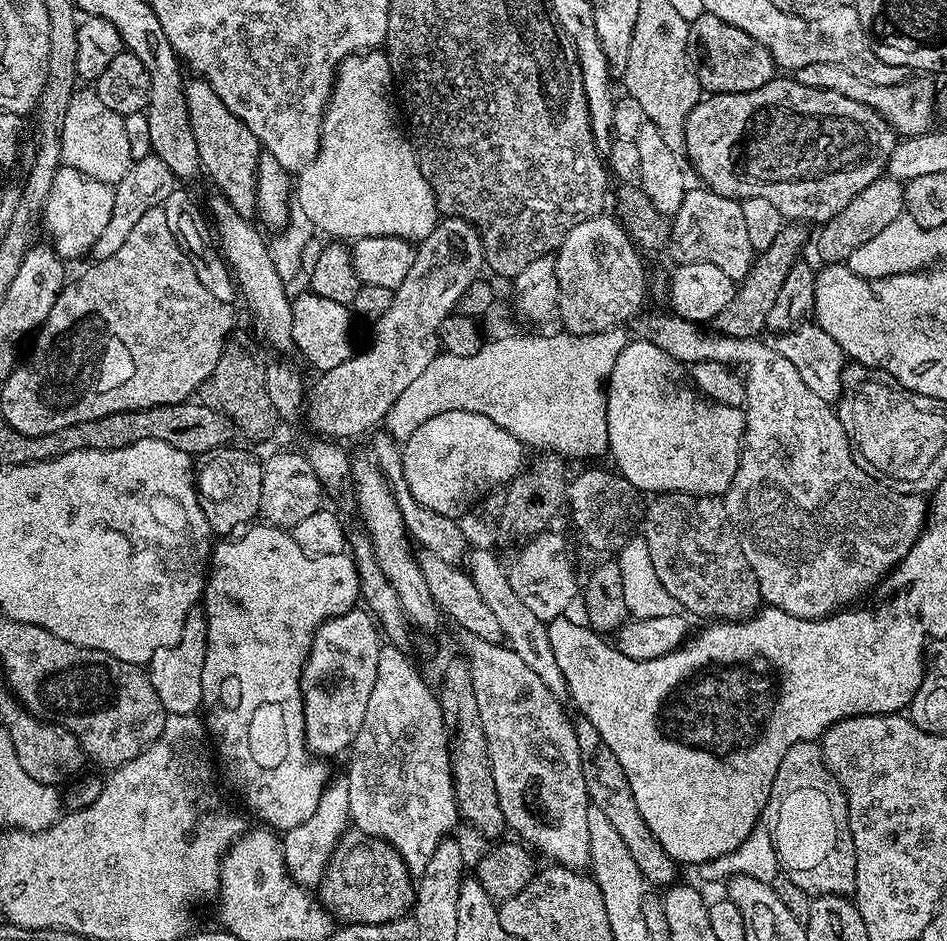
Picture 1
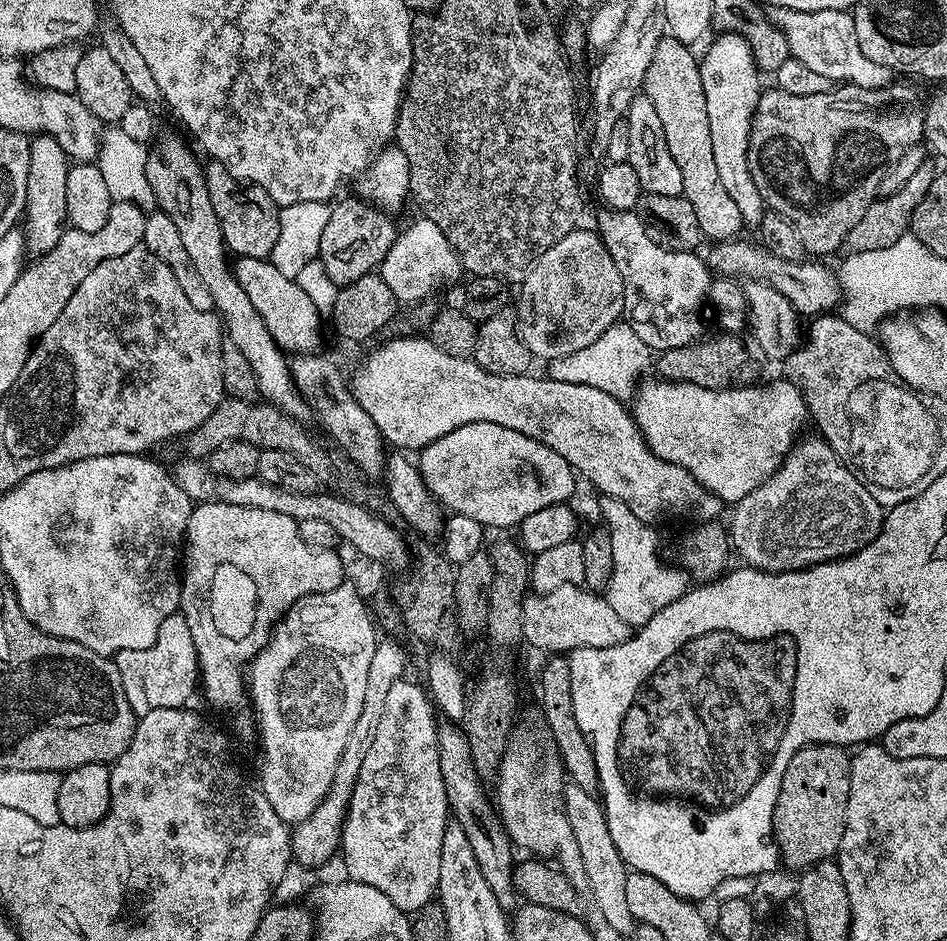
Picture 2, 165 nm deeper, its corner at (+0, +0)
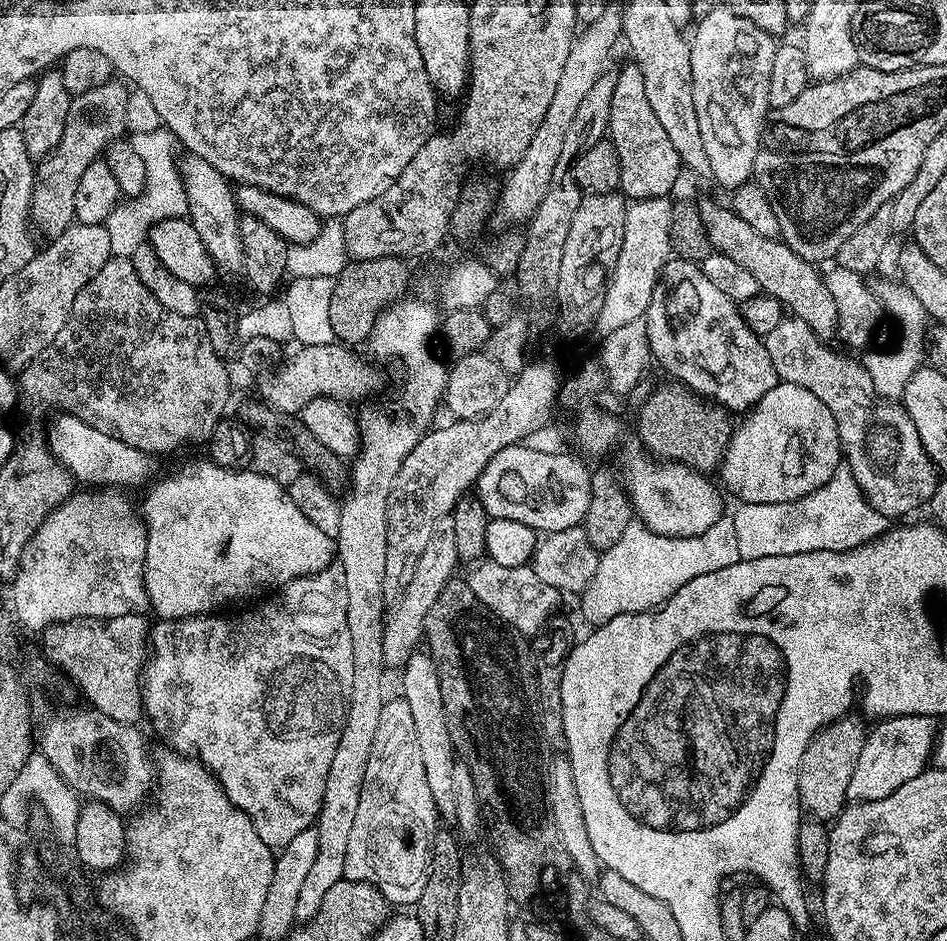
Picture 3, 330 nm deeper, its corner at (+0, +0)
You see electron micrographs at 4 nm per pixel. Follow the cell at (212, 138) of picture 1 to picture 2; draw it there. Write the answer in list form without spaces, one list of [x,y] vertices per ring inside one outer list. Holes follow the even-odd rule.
[[[209,159],[204,168],[206,190],[210,190],[210,203],[214,205],[214,214],[218,214],[218,222],[222,226],[224,244],[233,257],[246,258],[271,257],[274,242],[278,242],[278,222],[280,221],[280,208],[263,190],[248,190],[252,192],[236,192],[238,182],[222,166],[222,162]]]

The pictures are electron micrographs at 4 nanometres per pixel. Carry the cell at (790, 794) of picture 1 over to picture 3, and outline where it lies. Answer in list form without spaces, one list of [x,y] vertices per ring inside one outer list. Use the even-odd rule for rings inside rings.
[[[841,718],[821,728],[800,759],[798,770],[798,786],[800,806],[809,817],[820,822],[832,822],[844,811],[849,803],[850,777],[854,774],[854,766],[858,763],[858,754],[862,754],[862,746],[866,735],[863,728],[853,718]]]

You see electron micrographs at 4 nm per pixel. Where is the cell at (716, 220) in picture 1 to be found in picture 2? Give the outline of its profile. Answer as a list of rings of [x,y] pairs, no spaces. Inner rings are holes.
[[[737,238],[735,240],[721,240],[713,243],[710,268],[713,273],[724,278],[743,278],[744,280],[764,280],[766,286],[774,286],[782,298],[786,298],[796,307],[801,317],[815,318],[831,313],[841,303],[840,282],[835,271],[827,268],[827,263],[812,262],[807,259],[787,260],[778,258],[767,252],[759,243]]]

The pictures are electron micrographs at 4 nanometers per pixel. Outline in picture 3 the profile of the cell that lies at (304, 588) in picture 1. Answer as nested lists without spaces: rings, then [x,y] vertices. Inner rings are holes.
[[[204,458],[201,464],[188,464],[177,476],[168,476],[161,484],[155,484],[151,485],[153,488],[148,496],[148,502],[144,508],[142,506],[142,514],[148,529],[148,560],[144,564],[144,585],[148,590],[151,611],[153,613],[156,611],[161,621],[211,613],[215,609],[212,607],[216,604],[216,592],[260,592],[263,588],[274,587],[275,584],[283,586],[303,576],[318,574],[324,568],[329,568],[337,559],[335,539],[322,534],[322,530],[318,530],[318,526],[314,526],[314,522],[310,522],[310,518],[306,518],[306,514],[302,514],[298,506],[294,506],[294,498],[290,498],[285,485],[274,482],[274,478],[266,478],[255,470],[223,468],[213,464],[211,459]]]

